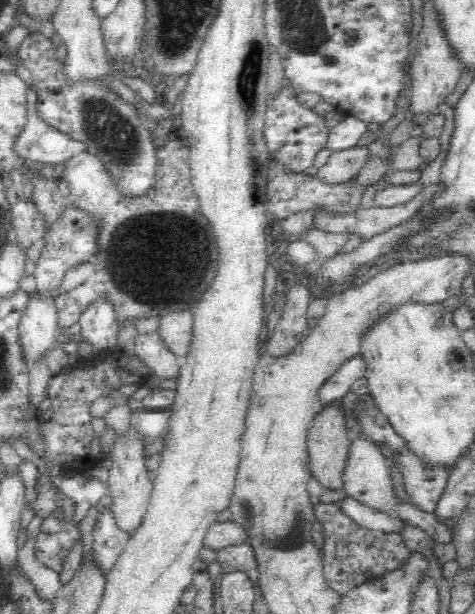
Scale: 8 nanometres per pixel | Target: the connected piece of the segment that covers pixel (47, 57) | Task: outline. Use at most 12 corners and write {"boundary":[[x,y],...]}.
{"boundary":[[53,40],[19,47],[38,116],[97,156],[119,196],[155,183],[158,145],[99,76]]}

